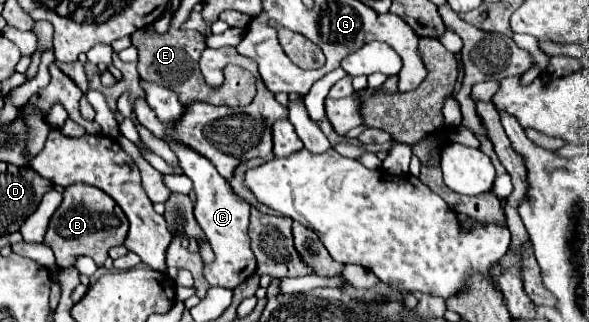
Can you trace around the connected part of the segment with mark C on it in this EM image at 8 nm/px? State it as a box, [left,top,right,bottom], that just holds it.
[167,140,255,288]

